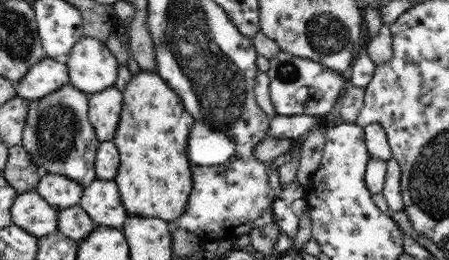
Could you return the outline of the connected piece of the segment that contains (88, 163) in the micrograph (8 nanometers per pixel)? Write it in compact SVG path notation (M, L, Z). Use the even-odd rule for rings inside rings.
M68 83L48 96L29 102L24 139L20 144L29 150L33 162L42 172L68 177L84 187L95 181L95 160L100 141L94 135L94 126L90 125L88 94Z

